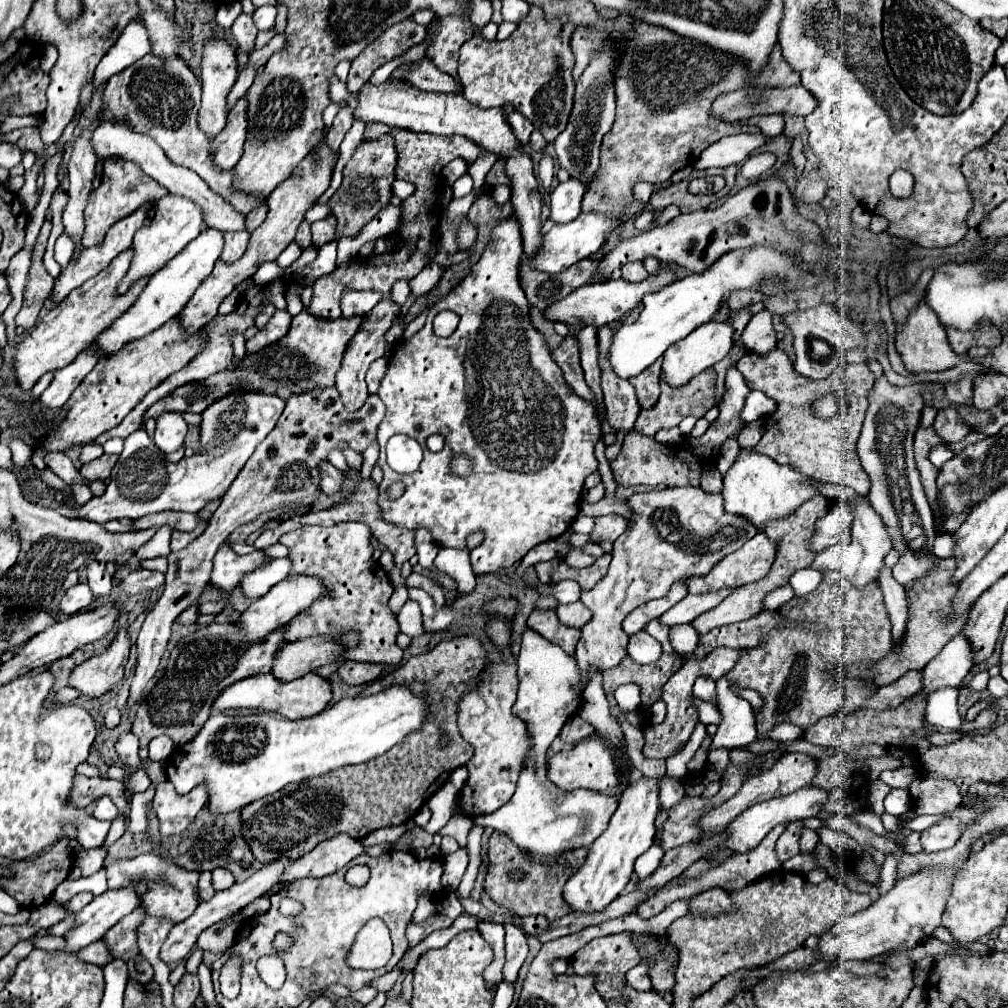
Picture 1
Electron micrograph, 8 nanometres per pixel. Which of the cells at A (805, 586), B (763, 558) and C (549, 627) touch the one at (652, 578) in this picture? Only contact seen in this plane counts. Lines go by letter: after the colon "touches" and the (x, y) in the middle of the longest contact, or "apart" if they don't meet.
A: apart
B: touches (723, 558)
C: touches (578, 641)

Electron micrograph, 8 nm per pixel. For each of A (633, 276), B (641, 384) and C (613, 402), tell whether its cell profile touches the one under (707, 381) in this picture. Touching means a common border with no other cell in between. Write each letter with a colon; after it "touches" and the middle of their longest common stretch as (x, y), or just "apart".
A: apart
B: touches (657, 399)
C: touches (637, 419)

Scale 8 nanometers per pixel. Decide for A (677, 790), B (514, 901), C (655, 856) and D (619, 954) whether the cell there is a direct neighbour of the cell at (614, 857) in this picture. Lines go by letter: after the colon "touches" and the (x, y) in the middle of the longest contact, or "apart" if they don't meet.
A: touches (658, 794)
B: touches (567, 881)
C: touches (641, 854)
D: apart

